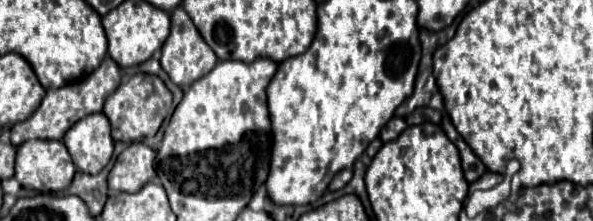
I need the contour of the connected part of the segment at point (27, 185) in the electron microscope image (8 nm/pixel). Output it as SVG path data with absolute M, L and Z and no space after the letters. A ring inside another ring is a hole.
M32 139L20 145L16 155L16 179L24 189L34 189L42 193L56 193L70 185L70 179L76 173L76 167L70 159L70 153L62 141L46 141L46 139Z

